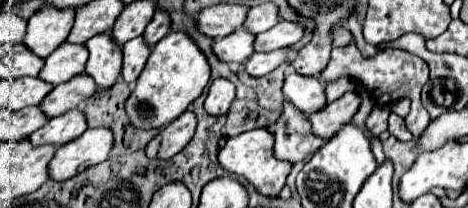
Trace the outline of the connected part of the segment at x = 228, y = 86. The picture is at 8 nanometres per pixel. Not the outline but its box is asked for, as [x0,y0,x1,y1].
[205,79,235,115]

